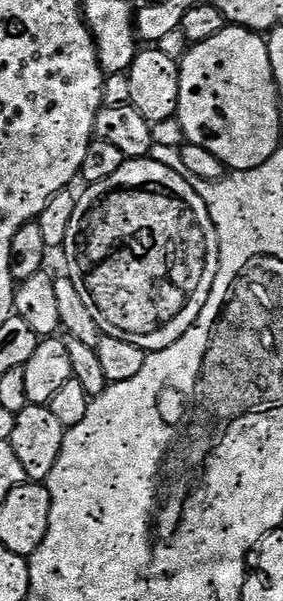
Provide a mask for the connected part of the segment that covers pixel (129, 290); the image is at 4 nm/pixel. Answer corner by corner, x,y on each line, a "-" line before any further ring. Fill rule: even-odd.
126,159
118,171
103,182
91,184
83,188
83,193
78,197
78,206
68,227
64,254
66,253
66,269
71,283
80,291
80,299
88,306
92,319
96,319
98,332
102,337
124,339
124,343
132,343
136,347
147,351
167,349
185,335
193,325
198,324
198,316
210,298
212,287
216,283
218,274
218,236
214,226
214,217
208,215
206,198
201,197
193,190
184,178
169,170
160,162
151,159

